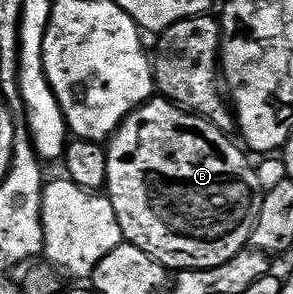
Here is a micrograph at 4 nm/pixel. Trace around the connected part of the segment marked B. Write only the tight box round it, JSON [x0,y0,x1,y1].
[105,95,263,271]

